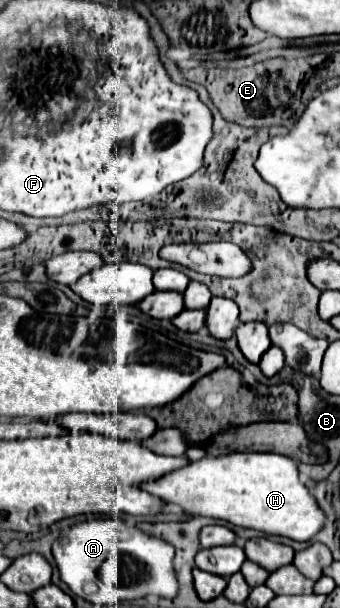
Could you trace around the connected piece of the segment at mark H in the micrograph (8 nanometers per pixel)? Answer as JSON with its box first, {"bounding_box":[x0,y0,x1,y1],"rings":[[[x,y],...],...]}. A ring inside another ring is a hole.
{"bounding_box":[140,452,324,542],"rings":[[[232,452],[224,456],[204,456],[152,482],[144,482],[140,488],[162,502],[178,504],[188,516],[218,518],[240,528],[286,536],[298,542],[306,542],[324,526],[322,510],[318,510],[310,490],[298,480],[296,460],[280,454]]]}

